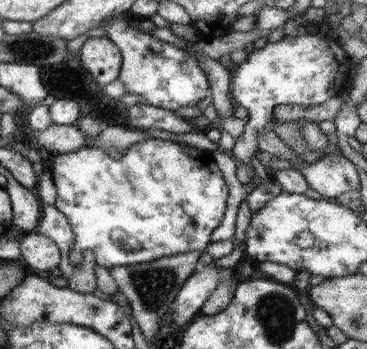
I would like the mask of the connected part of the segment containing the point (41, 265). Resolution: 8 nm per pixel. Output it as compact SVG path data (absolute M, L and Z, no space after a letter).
M28 232L20 243L21 257L23 261L41 271L48 271L58 267L61 259L61 250L58 245L47 236L38 233Z

